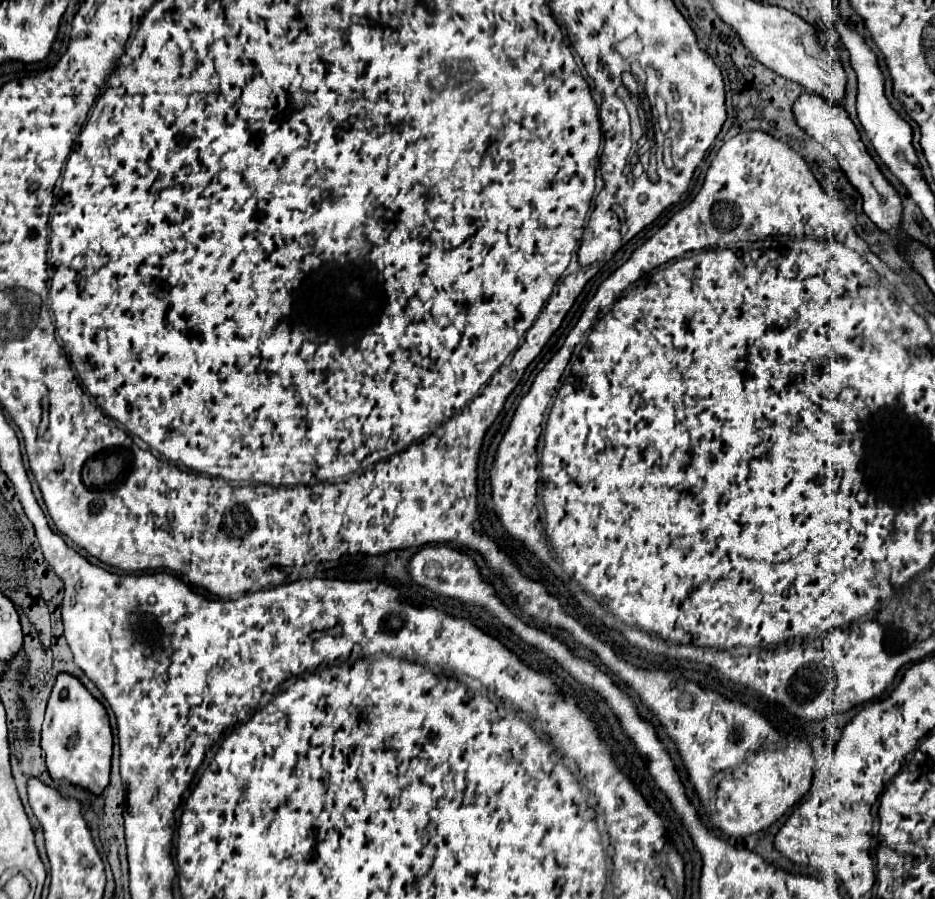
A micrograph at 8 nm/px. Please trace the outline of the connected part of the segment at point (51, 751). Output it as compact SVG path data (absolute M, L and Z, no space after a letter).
M60 672L48 700L46 718L42 724L42 750L48 772L54 780L68 780L94 794L102 794L110 776L112 758L112 728L106 708L92 692L72 674Z

